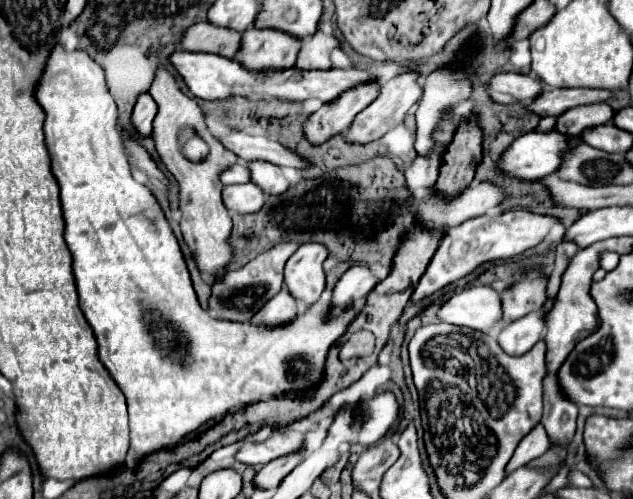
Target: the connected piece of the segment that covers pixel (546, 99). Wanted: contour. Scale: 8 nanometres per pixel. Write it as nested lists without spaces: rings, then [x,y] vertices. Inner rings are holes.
[[[551,88],[539,94],[539,100],[533,100],[525,108],[537,116],[559,116],[567,108],[581,104],[605,102],[609,90],[591,90],[591,88]]]

